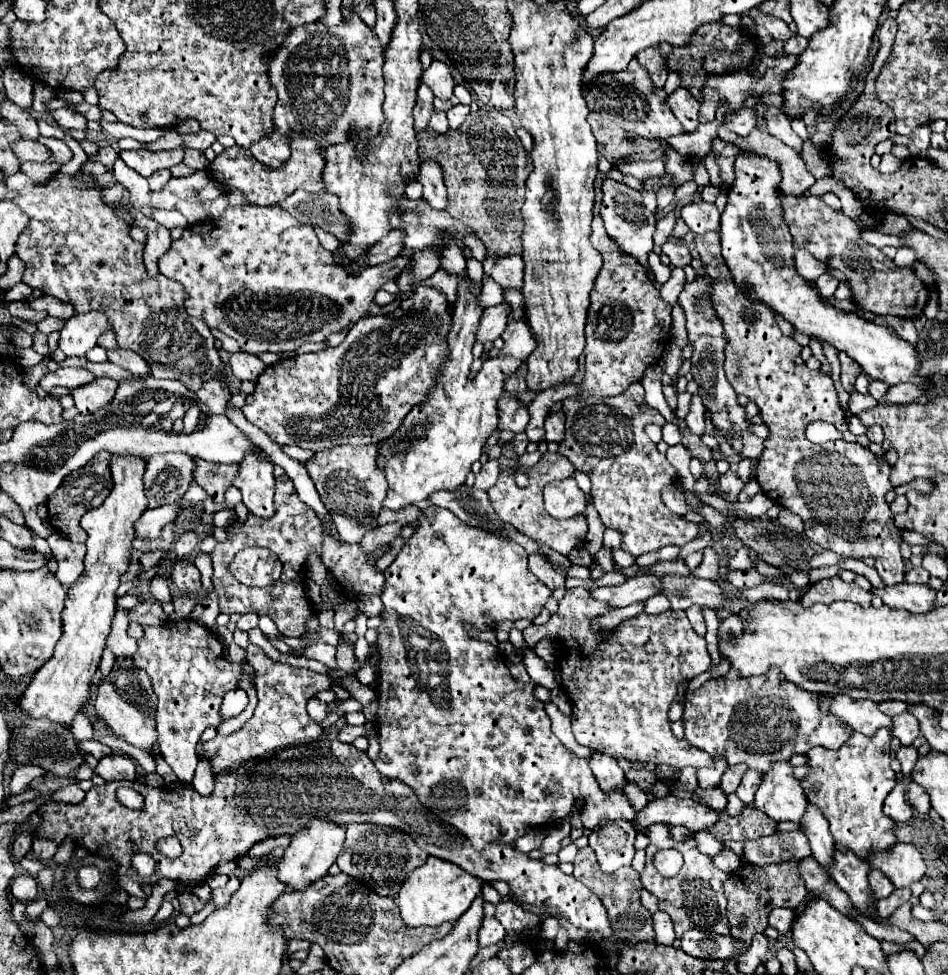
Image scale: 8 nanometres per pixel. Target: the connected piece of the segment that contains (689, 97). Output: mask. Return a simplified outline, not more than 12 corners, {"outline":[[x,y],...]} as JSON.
{"outline":[[679,86],[667,98],[685,132],[699,124],[697,98]]}

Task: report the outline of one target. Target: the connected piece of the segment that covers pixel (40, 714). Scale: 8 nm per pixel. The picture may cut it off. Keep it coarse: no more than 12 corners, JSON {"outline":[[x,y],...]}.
{"outline":[[113,456],[113,490],[81,518],[85,570],[63,634],[19,700],[65,726],[91,700],[133,522],[139,456]]}

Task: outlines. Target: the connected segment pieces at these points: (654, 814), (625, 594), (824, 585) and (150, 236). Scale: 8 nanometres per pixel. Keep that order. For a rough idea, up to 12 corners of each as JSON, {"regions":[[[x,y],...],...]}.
{"regions":[[[669,794],[643,808],[643,826],[665,822],[691,832],[713,826],[717,812]],[[651,572],[621,586],[593,588],[597,600],[623,608],[659,594]],[[825,578],[809,584],[801,606],[849,600],[871,606],[871,594],[855,582]],[[131,210],[121,218],[147,234],[143,260],[155,276],[171,244],[169,228]]]}

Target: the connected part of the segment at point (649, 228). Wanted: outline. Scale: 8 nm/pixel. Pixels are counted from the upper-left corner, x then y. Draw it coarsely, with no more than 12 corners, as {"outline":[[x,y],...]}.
{"outline":[[607,178],[601,218],[617,244],[647,268],[655,214],[643,196]]}

